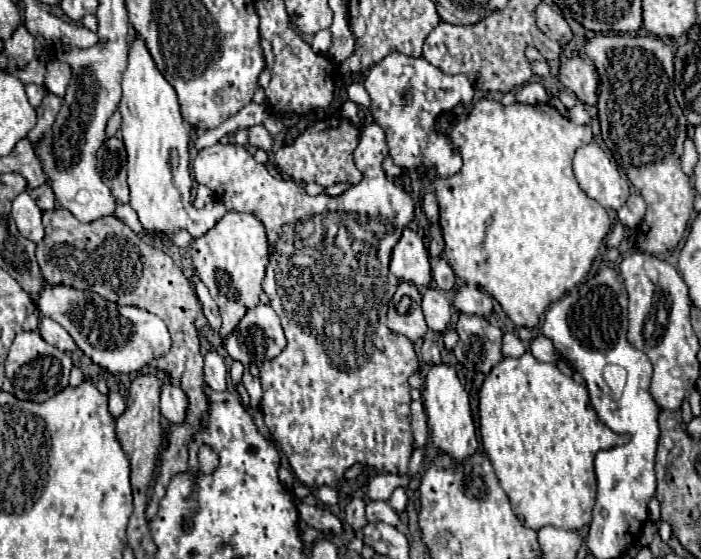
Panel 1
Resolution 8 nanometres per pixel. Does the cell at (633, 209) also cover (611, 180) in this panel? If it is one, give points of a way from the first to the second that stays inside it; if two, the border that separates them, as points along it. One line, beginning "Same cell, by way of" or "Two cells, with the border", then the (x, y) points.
Two cells, with the border (615, 213), (625, 204), (625, 201), (628, 199), (628, 196), (632, 193), (632, 190)

